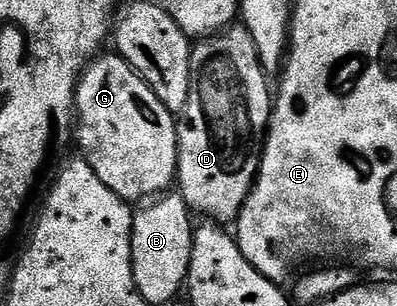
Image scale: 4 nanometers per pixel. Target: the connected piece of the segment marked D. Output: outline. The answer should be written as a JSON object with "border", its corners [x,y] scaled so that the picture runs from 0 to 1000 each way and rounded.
{"border":[[[584,78],[549,118],[489,141],[481,170],[476,327],[446,386],[446,621],[469,654],[474,686],[494,703],[511,699],[501,706],[514,716],[554,732],[589,729],[602,709],[602,690],[622,663],[632,618],[642,611],[688,356],[688,294],[685,284],[683,294],[673,284],[673,255],[678,242],[657,209],[647,144],[622,88],[610,78]]]}

